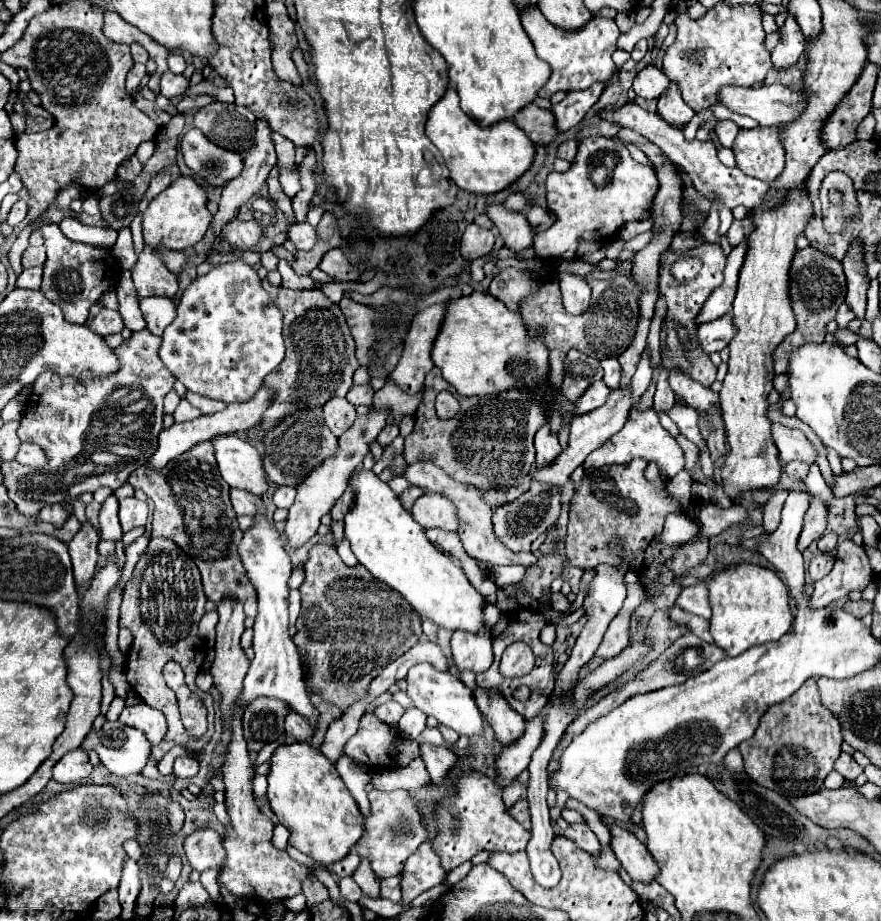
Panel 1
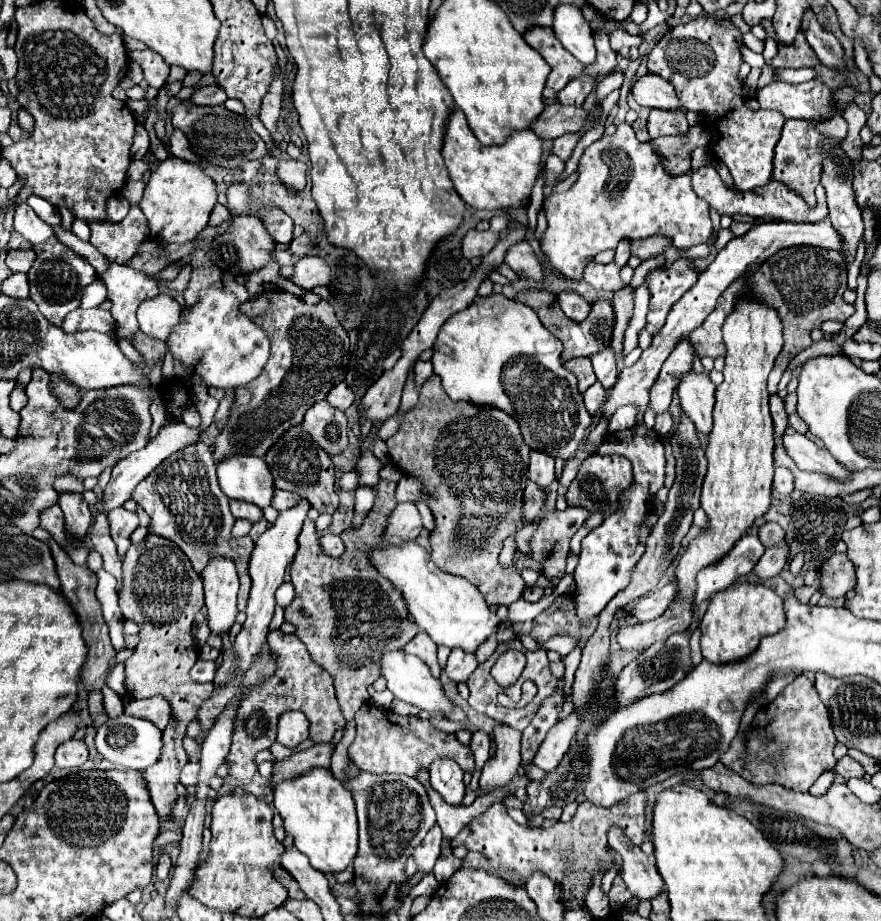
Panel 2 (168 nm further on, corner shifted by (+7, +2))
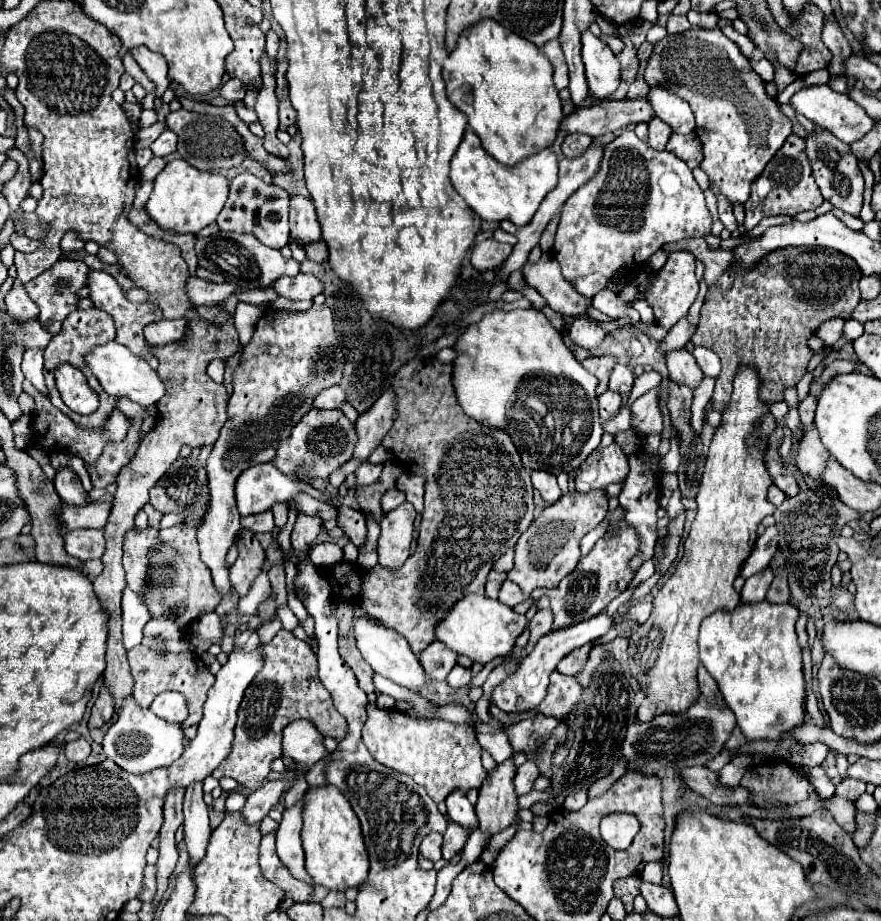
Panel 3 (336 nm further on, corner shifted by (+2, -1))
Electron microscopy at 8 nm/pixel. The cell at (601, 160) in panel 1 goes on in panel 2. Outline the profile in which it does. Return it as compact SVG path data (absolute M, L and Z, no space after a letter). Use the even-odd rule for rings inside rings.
M625 122L617 126L615 136L603 136L583 152L577 182L567 192L551 194L545 200L545 216L549 226L541 240L541 248L549 256L551 264L571 280L583 280L585 266L599 252L615 250L617 244L625 238L641 240L661 234L671 238L677 248L691 248L707 242L713 232L709 220L709 204L691 188L691 170L681 176L667 174L651 144L639 142L633 128Z

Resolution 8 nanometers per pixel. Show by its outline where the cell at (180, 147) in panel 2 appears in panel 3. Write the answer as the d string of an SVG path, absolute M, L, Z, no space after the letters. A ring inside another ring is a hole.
M164 129L162 135L150 145L150 149L154 151L154 155L166 157L166 155L170 155L170 153L176 151L176 143L178 143L178 137L170 129Z

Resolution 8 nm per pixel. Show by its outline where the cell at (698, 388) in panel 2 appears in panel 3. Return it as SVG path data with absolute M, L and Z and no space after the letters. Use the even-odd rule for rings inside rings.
M676 351L668 355L666 365L670 371L670 381L678 385L688 385L690 389L696 389L704 379L704 373L698 367L694 355L688 351Z

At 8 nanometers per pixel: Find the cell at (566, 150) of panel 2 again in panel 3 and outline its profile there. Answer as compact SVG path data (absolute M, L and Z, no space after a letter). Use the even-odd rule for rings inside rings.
M572 133L566 135L564 143L562 143L562 153L564 157L582 157L586 153L586 149L590 147L592 137L588 135L580 135L580 133Z

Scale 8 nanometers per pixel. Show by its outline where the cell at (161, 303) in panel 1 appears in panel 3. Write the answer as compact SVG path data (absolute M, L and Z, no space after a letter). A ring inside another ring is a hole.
M160 319L156 323L150 323L144 327L144 337L150 345L168 345L182 337L186 327L186 319Z

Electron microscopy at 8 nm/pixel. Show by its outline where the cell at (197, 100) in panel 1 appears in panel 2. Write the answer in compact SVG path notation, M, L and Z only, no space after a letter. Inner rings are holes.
M217 84L199 88L199 90L195 90L195 94L191 96L191 102L193 102L193 104L201 104L201 106L219 106L219 104L223 104L225 100L227 100L227 94L225 94L223 88L219 88Z

